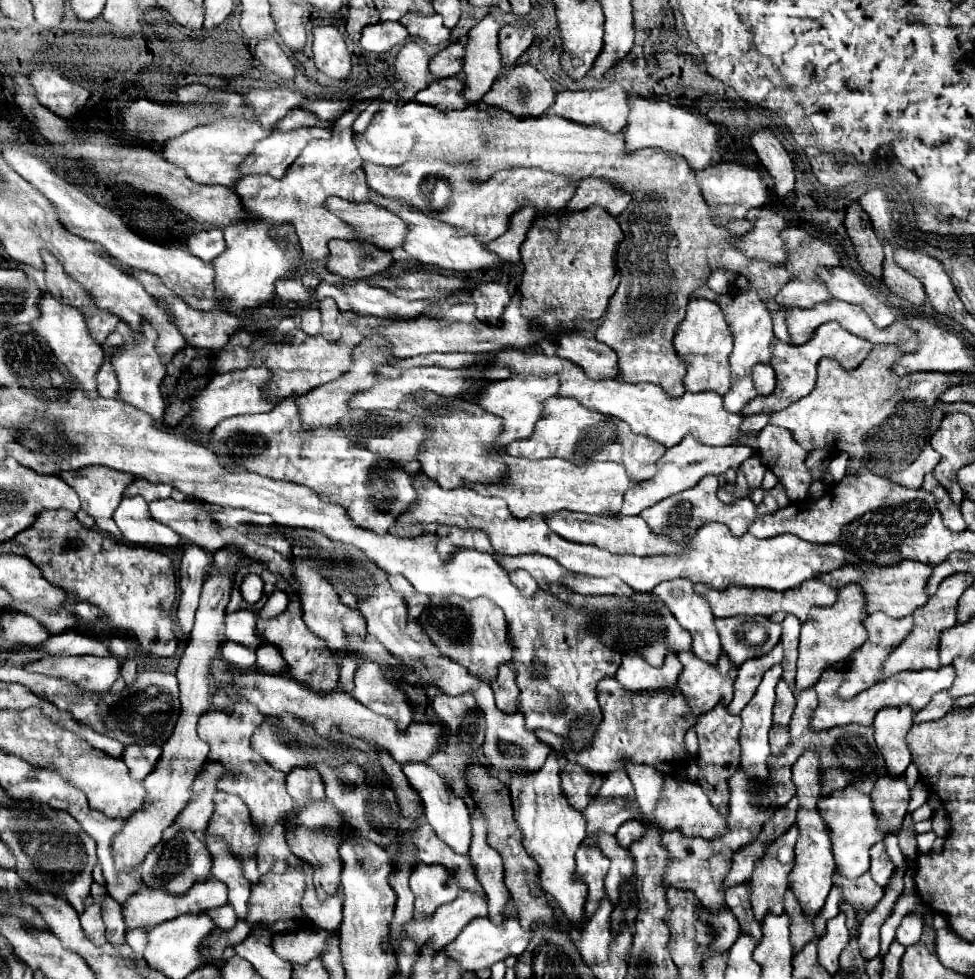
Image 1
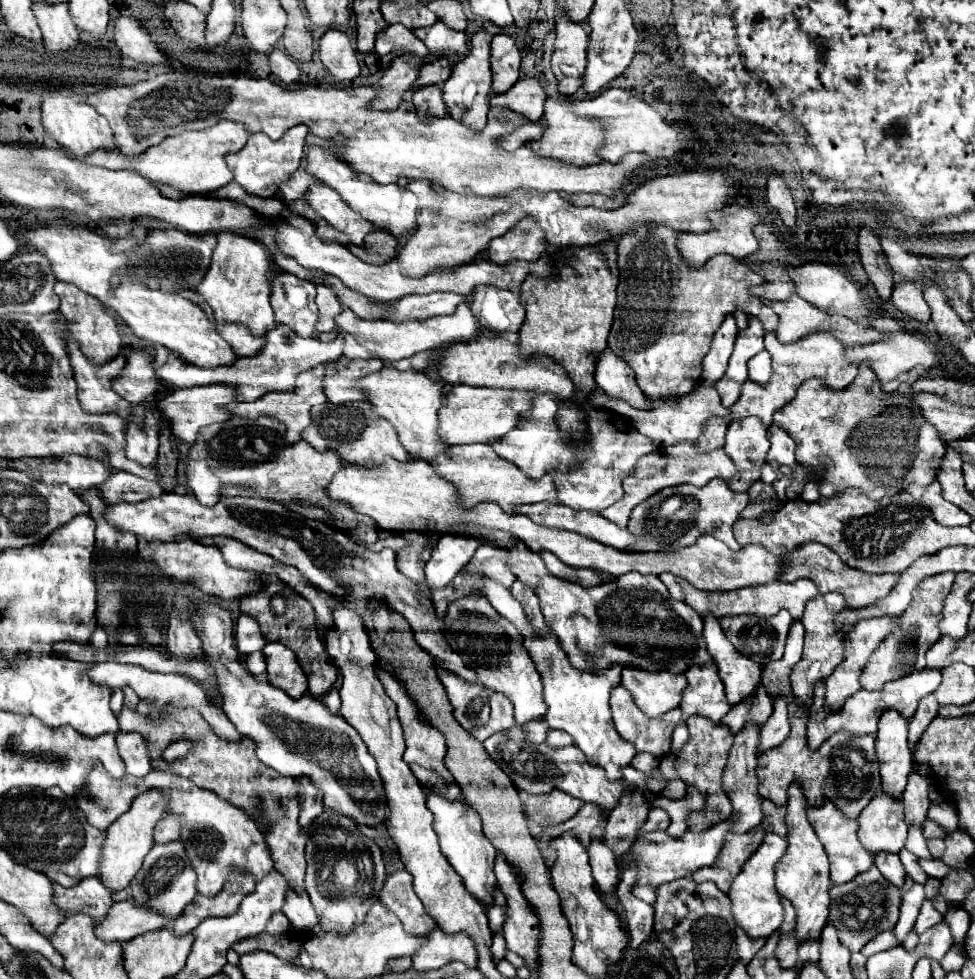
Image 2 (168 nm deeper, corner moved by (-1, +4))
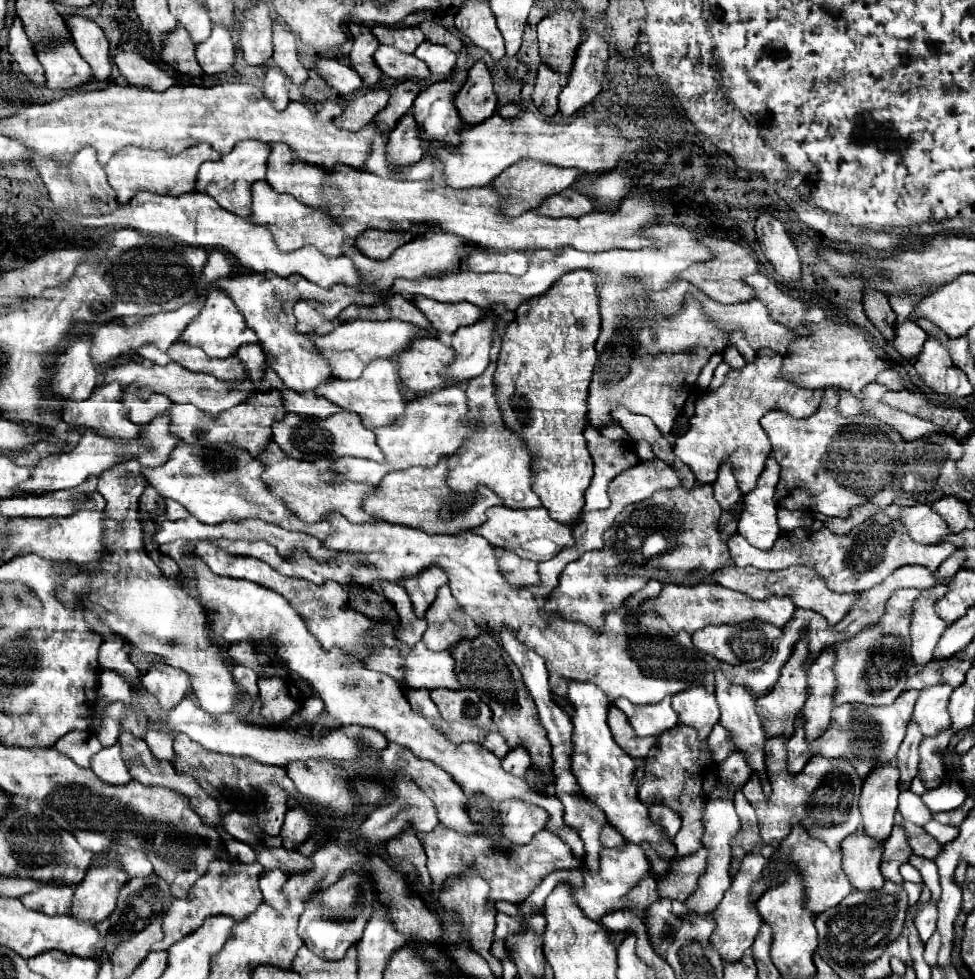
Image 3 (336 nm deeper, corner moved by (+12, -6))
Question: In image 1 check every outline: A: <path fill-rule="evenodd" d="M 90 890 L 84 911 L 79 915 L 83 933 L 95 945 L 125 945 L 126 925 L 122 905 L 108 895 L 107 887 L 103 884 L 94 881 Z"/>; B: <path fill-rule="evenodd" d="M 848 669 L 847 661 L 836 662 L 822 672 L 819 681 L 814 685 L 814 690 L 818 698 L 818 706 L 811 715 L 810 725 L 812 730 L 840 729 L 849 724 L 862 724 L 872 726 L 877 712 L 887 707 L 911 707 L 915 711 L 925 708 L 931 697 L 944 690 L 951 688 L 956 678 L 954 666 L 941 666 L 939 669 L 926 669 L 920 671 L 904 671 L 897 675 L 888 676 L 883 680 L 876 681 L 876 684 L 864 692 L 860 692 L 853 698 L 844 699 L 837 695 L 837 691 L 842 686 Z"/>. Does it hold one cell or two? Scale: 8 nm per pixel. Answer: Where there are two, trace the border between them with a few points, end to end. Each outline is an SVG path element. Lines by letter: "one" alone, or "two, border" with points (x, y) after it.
A: two, border (108, 895), (101, 902), (101, 917), (105, 927), (107, 942)
B: one

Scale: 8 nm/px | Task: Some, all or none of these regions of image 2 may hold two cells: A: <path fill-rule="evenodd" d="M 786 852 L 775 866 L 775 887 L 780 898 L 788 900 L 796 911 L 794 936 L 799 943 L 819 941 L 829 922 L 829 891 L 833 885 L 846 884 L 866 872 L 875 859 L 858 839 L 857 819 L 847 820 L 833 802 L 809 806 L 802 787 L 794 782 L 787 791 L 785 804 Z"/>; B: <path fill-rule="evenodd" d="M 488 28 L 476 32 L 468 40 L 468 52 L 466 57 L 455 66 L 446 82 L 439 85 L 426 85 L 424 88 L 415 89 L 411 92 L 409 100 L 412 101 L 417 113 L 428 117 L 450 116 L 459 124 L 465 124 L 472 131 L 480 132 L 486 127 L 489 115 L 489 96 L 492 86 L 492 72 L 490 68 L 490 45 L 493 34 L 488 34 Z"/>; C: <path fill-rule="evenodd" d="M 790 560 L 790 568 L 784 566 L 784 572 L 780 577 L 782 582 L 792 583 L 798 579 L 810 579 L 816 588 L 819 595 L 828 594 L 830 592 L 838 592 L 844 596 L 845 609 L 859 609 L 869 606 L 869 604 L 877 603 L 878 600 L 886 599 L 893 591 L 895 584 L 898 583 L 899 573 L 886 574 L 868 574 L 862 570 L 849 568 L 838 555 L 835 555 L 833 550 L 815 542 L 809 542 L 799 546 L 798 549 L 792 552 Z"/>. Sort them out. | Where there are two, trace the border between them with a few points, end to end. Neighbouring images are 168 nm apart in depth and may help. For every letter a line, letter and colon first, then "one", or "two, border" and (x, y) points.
A: two, border (809, 806), (805, 812), (806, 819), (827, 855), (828, 871), (833, 884)
B: two, border (440, 86), (441, 97), (444, 101), (447, 115)
C: one

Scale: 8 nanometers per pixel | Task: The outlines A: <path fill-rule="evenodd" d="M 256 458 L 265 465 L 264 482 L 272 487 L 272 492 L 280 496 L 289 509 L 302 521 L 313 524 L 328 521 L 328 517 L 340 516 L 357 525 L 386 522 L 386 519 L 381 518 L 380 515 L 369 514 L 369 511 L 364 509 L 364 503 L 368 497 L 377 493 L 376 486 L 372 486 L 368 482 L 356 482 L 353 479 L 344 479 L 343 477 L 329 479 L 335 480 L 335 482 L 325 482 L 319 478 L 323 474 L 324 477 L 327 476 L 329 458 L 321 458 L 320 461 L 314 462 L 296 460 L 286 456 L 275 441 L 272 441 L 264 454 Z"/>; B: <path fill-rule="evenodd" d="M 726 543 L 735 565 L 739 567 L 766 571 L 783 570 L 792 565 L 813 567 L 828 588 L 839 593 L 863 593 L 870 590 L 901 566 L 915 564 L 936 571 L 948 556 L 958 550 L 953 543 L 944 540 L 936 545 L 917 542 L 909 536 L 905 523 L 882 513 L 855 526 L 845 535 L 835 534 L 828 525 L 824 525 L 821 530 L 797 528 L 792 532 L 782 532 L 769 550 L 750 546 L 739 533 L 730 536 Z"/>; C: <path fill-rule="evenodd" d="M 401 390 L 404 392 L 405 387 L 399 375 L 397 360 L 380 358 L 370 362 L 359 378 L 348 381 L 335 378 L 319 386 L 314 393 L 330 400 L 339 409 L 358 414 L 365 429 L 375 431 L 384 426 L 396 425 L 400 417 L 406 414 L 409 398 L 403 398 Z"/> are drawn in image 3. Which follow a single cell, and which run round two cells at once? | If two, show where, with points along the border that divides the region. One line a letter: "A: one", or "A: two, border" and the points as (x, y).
A: one
B: one
C: one

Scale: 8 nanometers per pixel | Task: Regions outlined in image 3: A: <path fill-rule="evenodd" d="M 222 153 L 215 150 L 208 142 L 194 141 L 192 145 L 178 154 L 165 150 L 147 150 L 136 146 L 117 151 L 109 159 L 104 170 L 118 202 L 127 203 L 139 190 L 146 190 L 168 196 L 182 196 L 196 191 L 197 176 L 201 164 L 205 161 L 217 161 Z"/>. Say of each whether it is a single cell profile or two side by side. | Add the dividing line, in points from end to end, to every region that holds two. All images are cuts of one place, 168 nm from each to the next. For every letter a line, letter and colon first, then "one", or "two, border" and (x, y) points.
A: one

